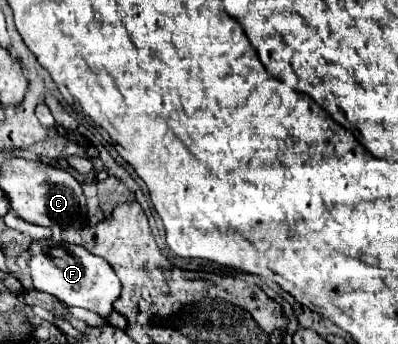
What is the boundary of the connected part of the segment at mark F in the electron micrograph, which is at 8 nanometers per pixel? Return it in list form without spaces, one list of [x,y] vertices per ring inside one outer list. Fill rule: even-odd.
[[[33,240],[29,244],[29,268],[35,290],[57,296],[63,304],[81,306],[107,316],[113,310],[113,302],[121,294],[121,282],[113,268],[99,256],[87,252],[75,244],[55,244],[53,240]]]

